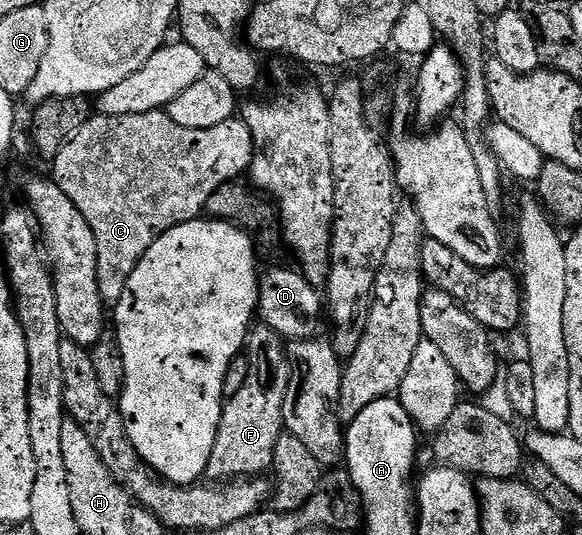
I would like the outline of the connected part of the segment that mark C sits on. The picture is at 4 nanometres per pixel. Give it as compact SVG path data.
M165 110L139 112L139 116L97 114L89 118L87 124L83 124L83 128L79 128L79 132L75 132L75 136L71 136L71 140L67 140L67 144L63 144L63 152L59 152L59 156L52 159L53 174L51 173L51 178L59 188L63 188L63 192L67 192L67 200L71 200L75 204L75 208L79 208L79 212L83 212L83 220L87 220L87 224L91 224L91 232L95 232L95 244L99 252L99 292L103 296L103 300L107 304L116 304L127 288L127 280L131 280L131 272L135 272L135 268L139 264L139 260L143 260L147 248L151 248L151 244L155 244L155 240L159 240L159 236L163 236L163 232L184 222L194 222L196 218L202 217L207 200L211 200L211 192L215 192L215 188L219 188L223 184L240 179L241 173L244 170L246 173L252 167L254 153L251 132L247 128L247 124L237 116L228 118L223 124L215 124L215 128L182 128L180 124L175 124L175 120L171 120L171 116Z

